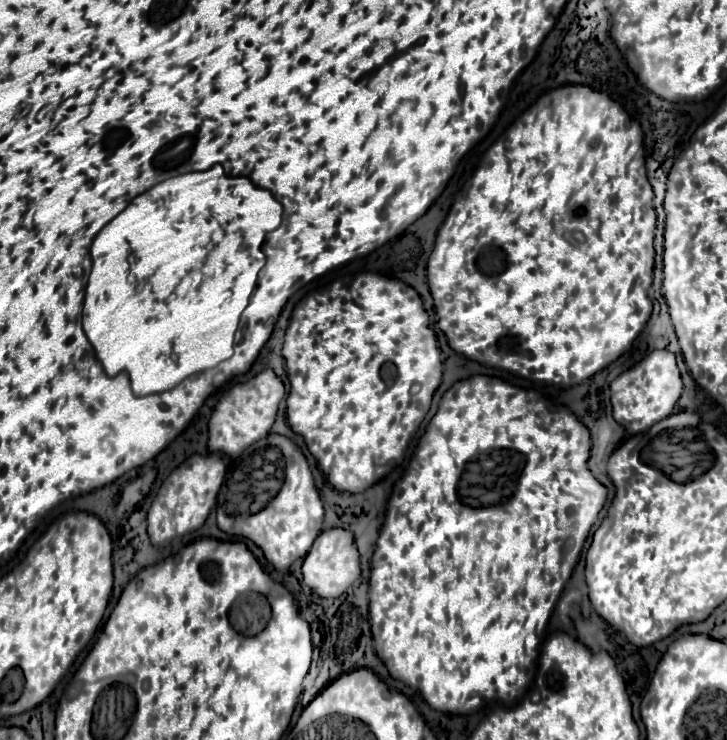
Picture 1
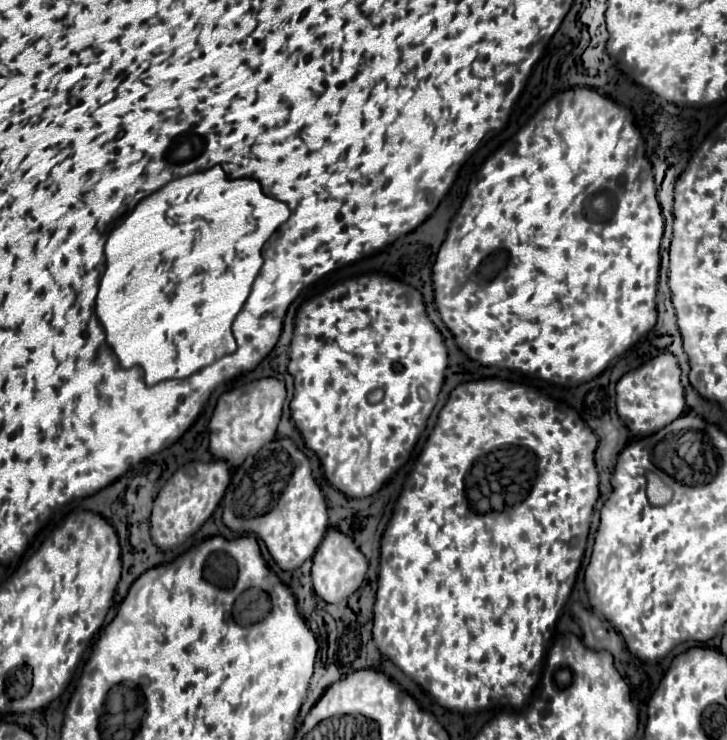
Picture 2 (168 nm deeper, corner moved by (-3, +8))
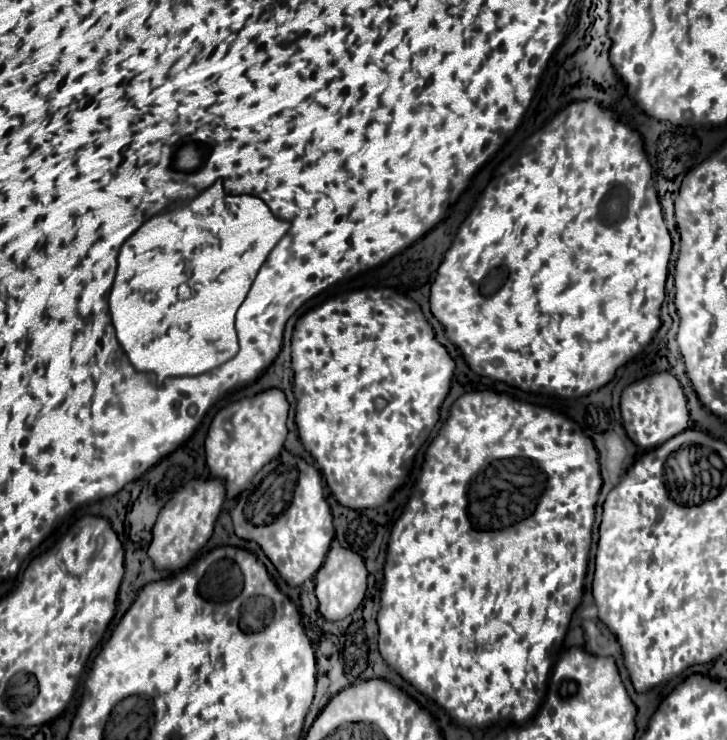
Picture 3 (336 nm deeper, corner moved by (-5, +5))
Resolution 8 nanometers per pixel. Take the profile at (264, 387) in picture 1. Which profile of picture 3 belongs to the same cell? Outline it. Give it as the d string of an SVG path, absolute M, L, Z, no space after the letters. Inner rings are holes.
M267 389L219 409L219 413L213 417L205 439L207 467L213 477L221 477L225 481L229 497L239 495L249 485L253 475L281 453L287 437L287 413L289 403L285 393L281 389Z

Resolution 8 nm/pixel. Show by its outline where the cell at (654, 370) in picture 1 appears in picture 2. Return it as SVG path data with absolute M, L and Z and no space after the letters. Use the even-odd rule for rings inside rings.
M671 352L659 354L641 368L625 374L617 382L617 412L633 436L643 438L677 420L685 410L685 394L681 386L681 368Z

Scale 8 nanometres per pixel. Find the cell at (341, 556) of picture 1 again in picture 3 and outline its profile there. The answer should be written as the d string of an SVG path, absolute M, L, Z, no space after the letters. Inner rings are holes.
M333 543L325 557L325 563L315 575L315 595L319 599L321 615L329 621L337 621L351 615L363 601L365 591L367 591L367 569L363 557L351 549L341 547L339 543Z

